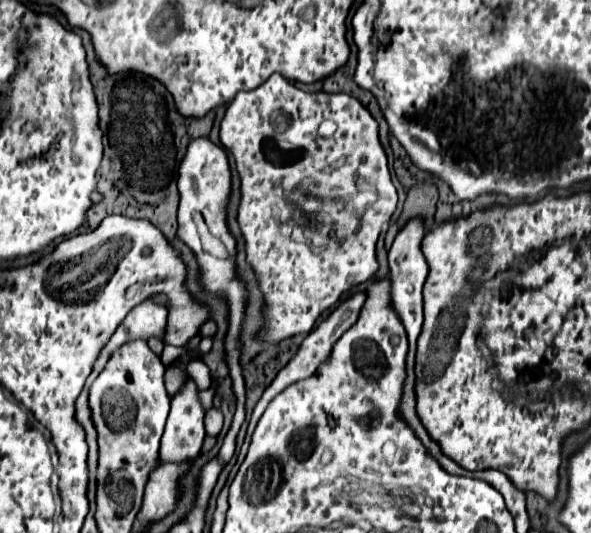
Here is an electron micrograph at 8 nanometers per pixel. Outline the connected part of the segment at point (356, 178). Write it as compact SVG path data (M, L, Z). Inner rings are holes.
M276 73L258 89L240 91L228 103L226 115L220 125L220 137L224 149L236 155L236 169L242 179L238 223L246 239L248 261L254 271L258 271L260 289L266 299L268 325L262 331L262 337L266 341L278 343L296 333L308 333L324 309L332 307L344 291L370 279L378 269L376 239L382 231L382 225L390 221L398 203L386 153L378 141L378 123L374 121L370 111L352 95L324 91L306 93ZM324 119L332 119L338 123L336 133L326 139L318 135L318 127ZM296 191L310 195L318 201L344 203L352 201L360 193L360 211L334 211L334 221L330 219L324 223L318 221L314 215L308 215L308 223L296 223L296 227L300 227L300 233L294 235L294 219L284 219L282 209L286 205L294 207L294 203L288 201L288 195L294 195Z

